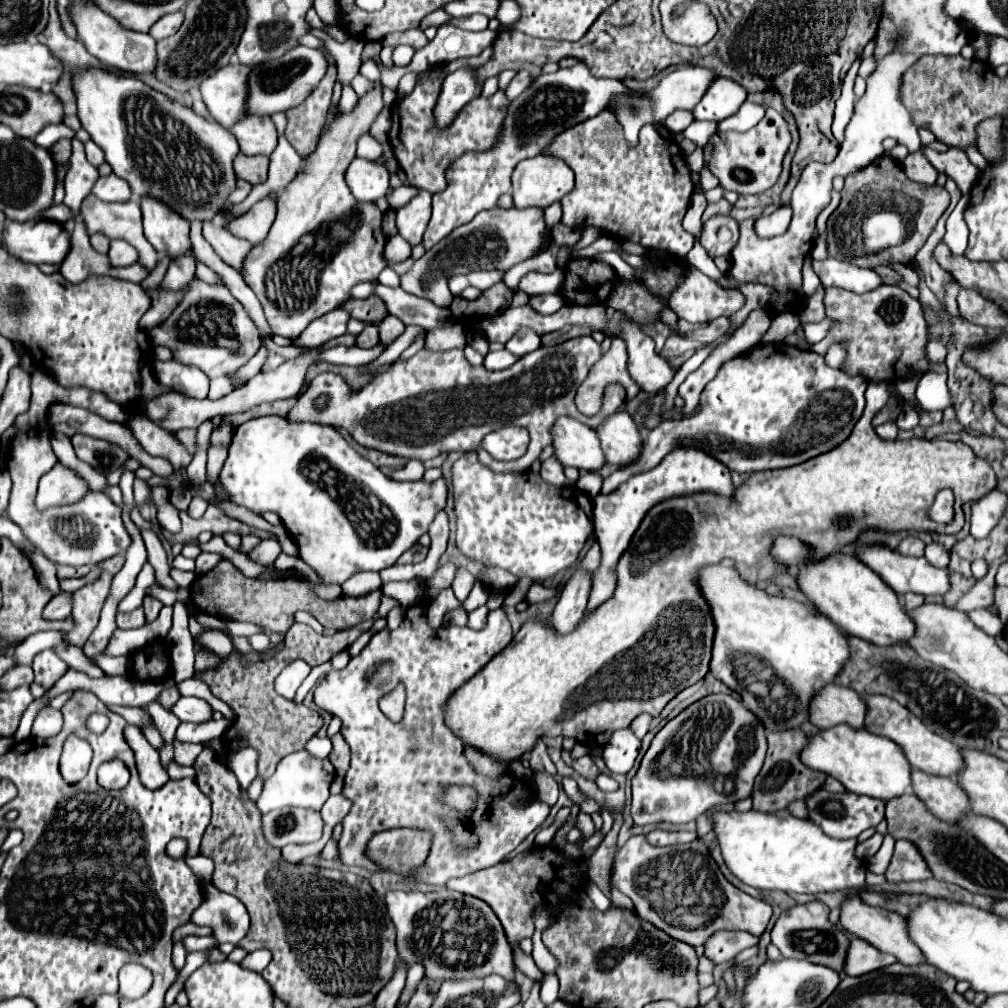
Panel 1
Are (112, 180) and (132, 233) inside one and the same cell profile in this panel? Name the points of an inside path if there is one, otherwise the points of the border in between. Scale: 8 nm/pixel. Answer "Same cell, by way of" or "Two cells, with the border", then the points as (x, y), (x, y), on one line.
Two cells, with the border (91, 193), (95, 194), (96, 198), (99, 198), (100, 200), (103, 200), (107, 203), (127, 202), (128, 200), (134, 198)

